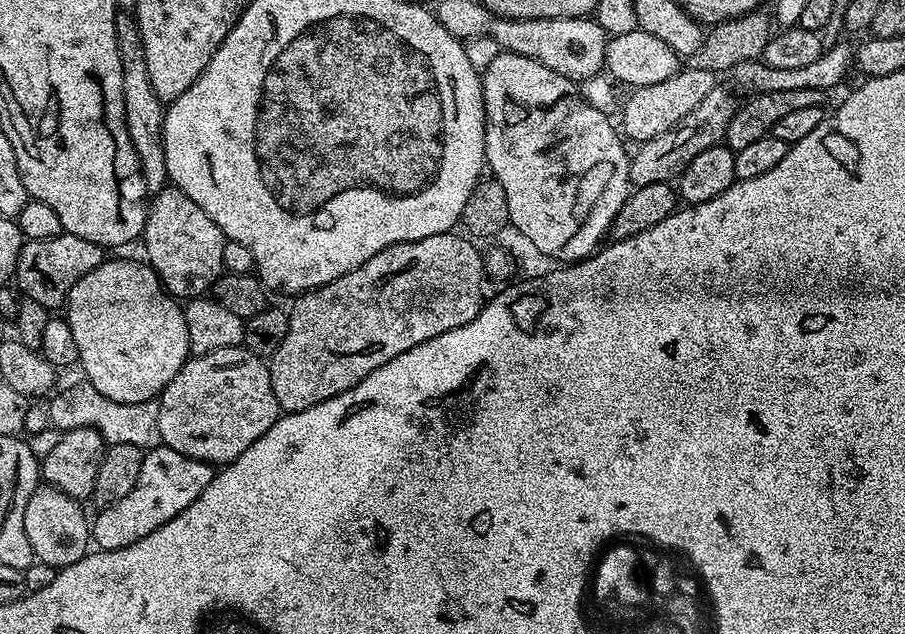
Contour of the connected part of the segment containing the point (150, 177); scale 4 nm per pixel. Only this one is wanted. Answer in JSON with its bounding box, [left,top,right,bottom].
[116,15,169,194]

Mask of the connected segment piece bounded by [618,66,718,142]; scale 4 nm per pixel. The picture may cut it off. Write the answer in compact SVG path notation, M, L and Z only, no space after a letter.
M684 66L679 72L666 78L666 82L635 89L631 93L632 97L628 101L626 99L623 101L622 111L618 116L618 120L619 118L621 120L619 123L622 125L623 135L629 141L639 142L658 138L658 134L666 134L670 126L682 122L682 118L686 118L686 114L690 114L690 110L694 110L694 106L698 106L698 102L702 102L702 98L706 98L706 94L710 94L710 90L717 87L717 84L717 77L713 73Z

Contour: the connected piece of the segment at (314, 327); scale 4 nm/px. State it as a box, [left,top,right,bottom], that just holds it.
[267,231,486,414]

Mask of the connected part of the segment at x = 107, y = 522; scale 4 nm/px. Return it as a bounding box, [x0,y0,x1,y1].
[90,446,213,550]

